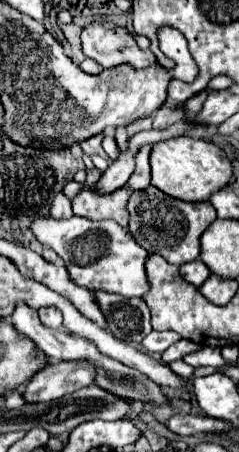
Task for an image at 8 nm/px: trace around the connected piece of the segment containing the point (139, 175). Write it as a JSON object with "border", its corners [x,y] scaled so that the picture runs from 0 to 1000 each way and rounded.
{"border":[[[603,321],[569,343],[569,374],[536,400],[536,409],[552,409],[561,418],[603,418],[628,409],[628,334],[636,321]]]}

